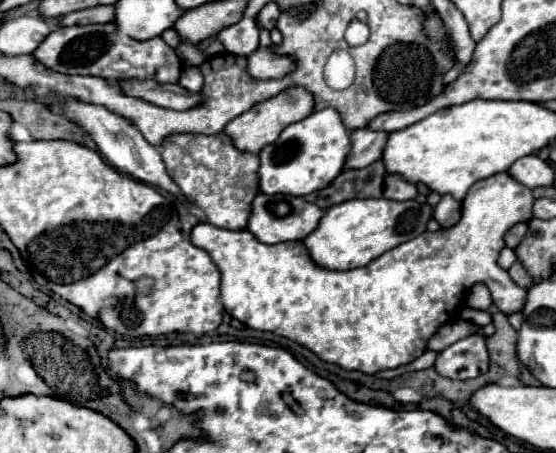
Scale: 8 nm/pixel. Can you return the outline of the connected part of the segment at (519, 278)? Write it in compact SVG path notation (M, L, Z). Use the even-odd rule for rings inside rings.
M516 261L516 263L508 269L508 275L510 275L510 279L512 279L516 285L520 285L520 287L524 287L524 289L528 289L528 287L534 285L534 283L532 283L532 277L528 277L528 271L520 265L520 261Z

